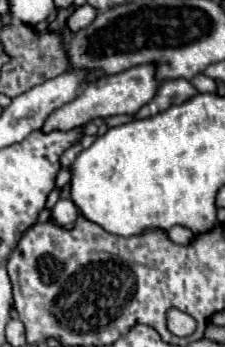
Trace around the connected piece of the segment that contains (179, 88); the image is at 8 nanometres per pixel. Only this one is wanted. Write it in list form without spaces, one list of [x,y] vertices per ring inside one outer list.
[[[165,80],[161,82],[157,94],[153,96],[151,102],[147,102],[137,114],[135,118],[149,118],[161,110],[167,110],[169,106],[181,104],[181,102],[189,102],[189,98],[197,96],[197,88],[189,82],[189,80]]]

